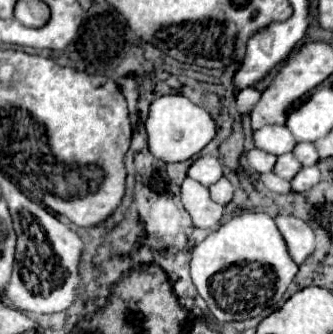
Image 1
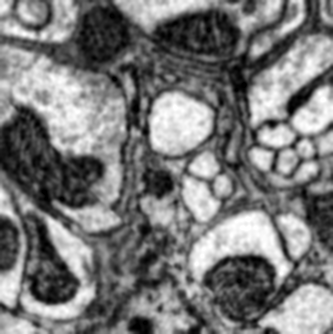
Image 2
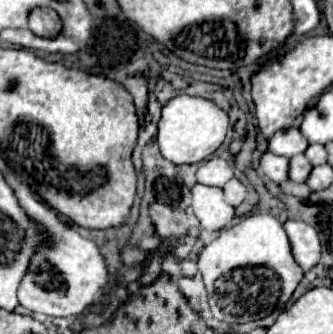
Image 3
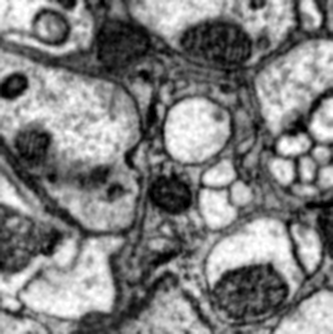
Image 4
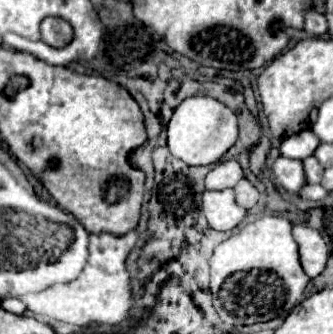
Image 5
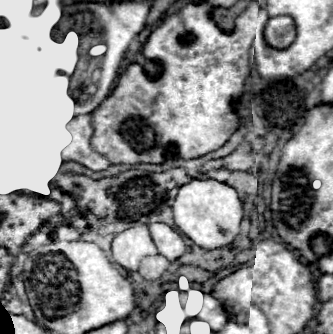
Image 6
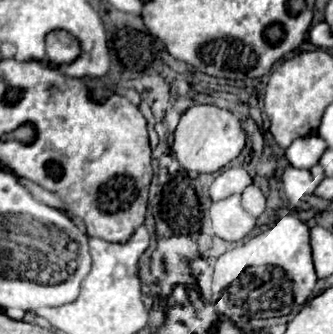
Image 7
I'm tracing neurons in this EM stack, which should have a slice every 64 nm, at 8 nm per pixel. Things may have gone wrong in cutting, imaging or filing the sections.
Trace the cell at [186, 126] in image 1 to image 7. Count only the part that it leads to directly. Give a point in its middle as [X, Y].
[208, 138]

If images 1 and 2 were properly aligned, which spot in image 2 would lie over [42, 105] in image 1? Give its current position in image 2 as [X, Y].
[36, 99]

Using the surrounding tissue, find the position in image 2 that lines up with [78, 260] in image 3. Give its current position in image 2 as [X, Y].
[84, 266]

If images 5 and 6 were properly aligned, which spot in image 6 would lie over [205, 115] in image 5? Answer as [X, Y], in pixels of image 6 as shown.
[224, 209]

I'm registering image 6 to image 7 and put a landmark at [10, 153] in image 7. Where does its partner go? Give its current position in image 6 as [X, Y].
[163, 25]

